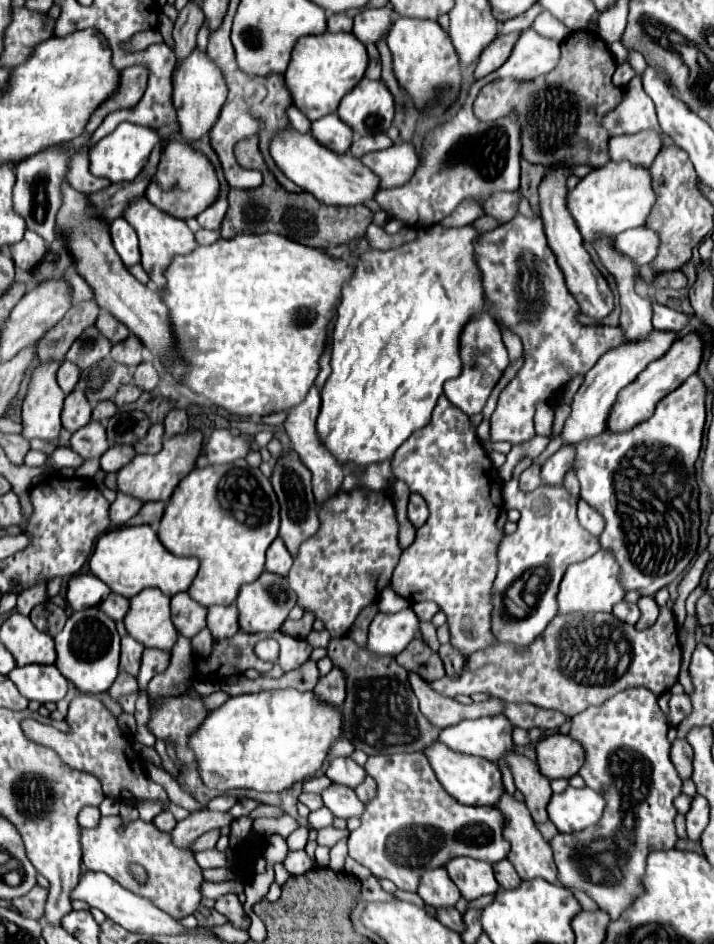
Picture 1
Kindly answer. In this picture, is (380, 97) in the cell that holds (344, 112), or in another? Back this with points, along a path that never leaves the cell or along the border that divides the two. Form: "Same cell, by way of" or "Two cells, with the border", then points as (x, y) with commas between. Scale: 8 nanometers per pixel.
Same cell, by way of (359, 98)

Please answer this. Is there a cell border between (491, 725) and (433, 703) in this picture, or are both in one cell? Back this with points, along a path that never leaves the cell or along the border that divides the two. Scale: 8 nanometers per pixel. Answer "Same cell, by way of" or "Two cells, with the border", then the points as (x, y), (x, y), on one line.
Two cells, with the border (441, 731), (444, 728), (460, 723), (462, 722), (462, 720), (465, 719), (478, 719), (481, 717), (498, 715), (503, 713)

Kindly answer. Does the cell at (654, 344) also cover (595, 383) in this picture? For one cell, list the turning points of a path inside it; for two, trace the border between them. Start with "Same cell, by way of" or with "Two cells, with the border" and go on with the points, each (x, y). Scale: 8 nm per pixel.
Same cell, by way of (625, 362)

